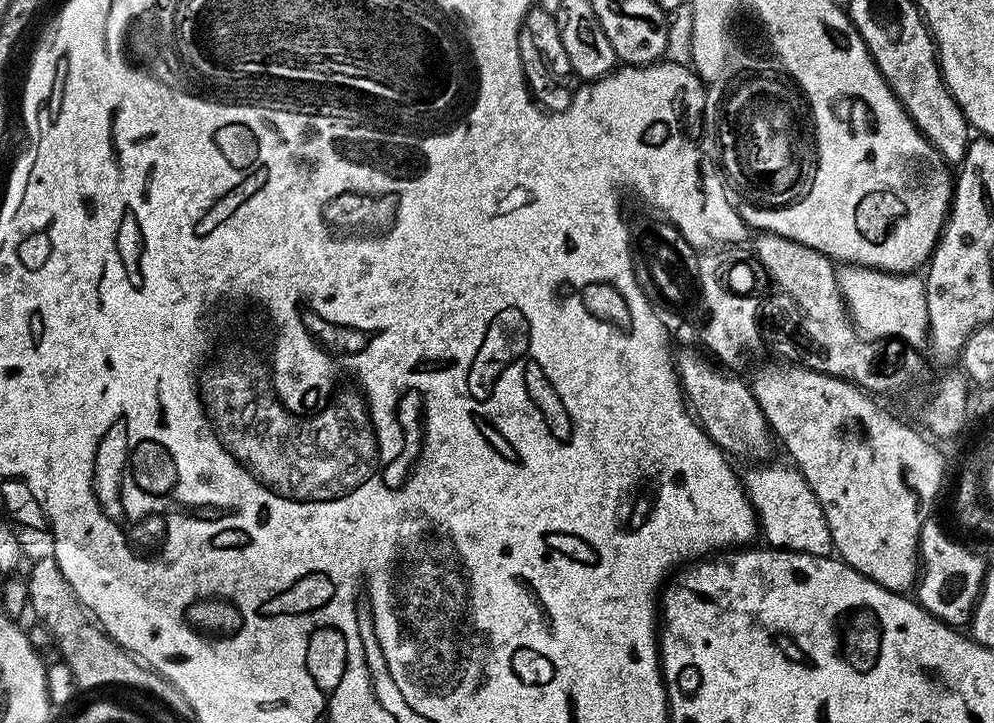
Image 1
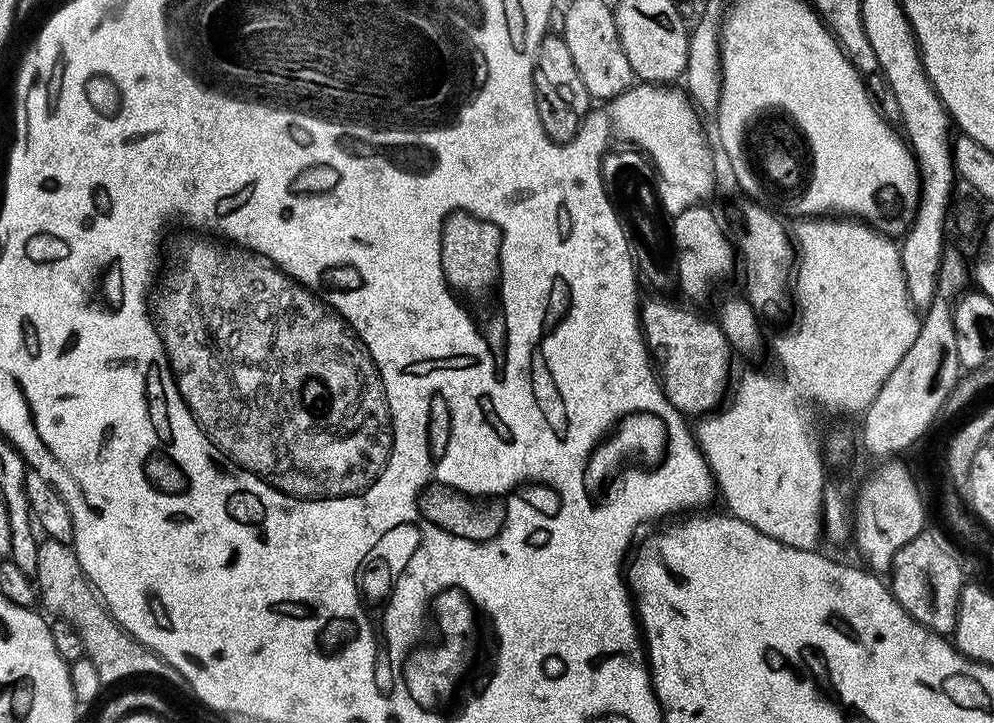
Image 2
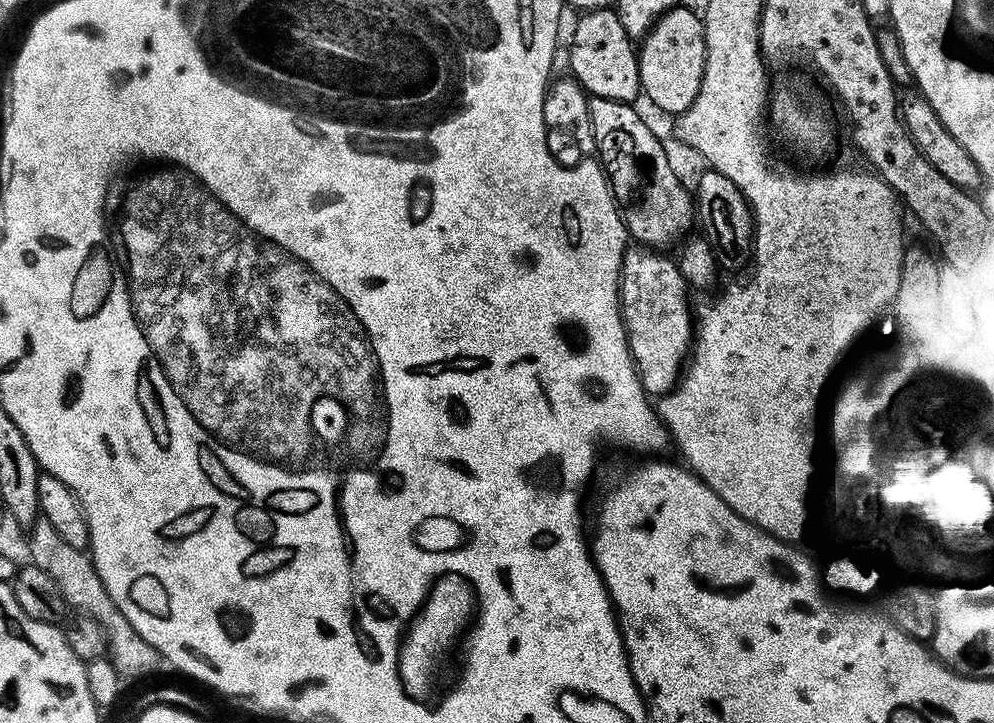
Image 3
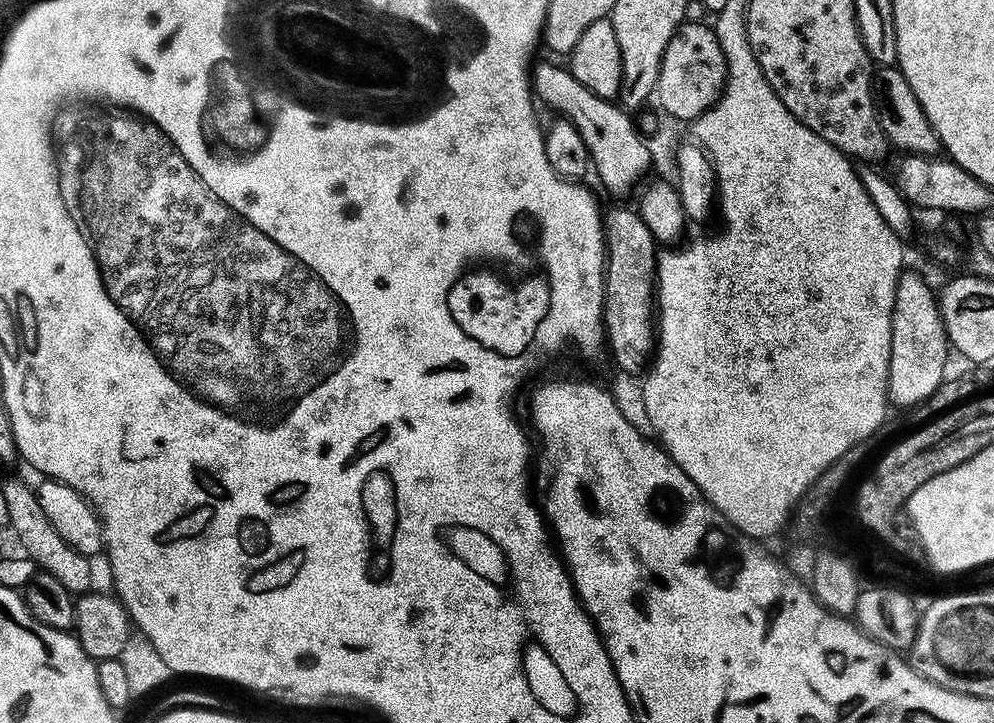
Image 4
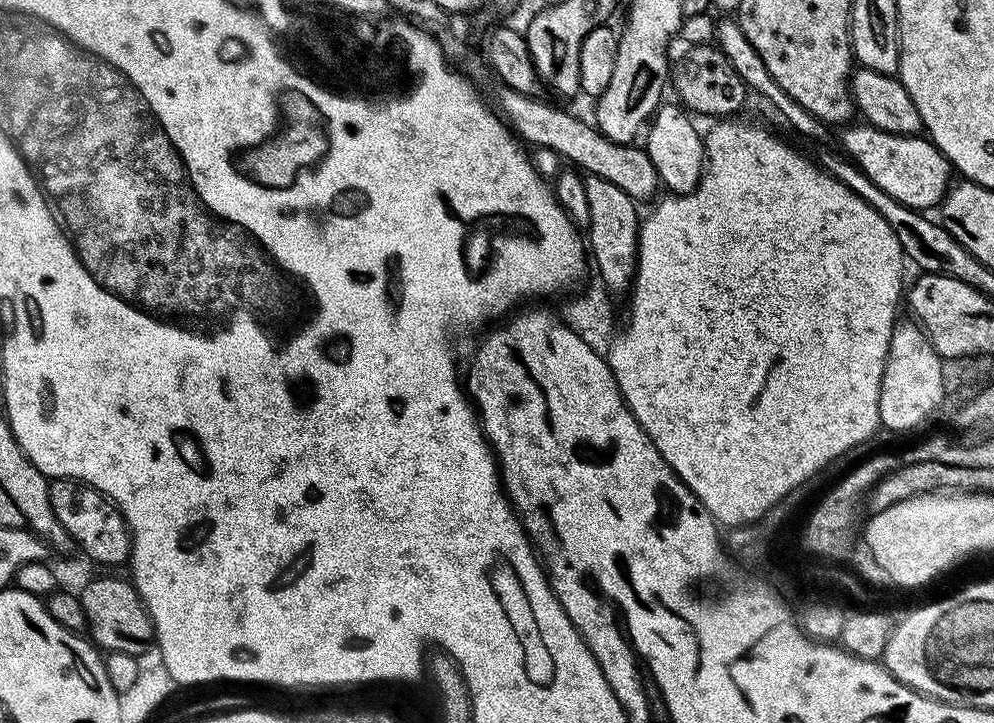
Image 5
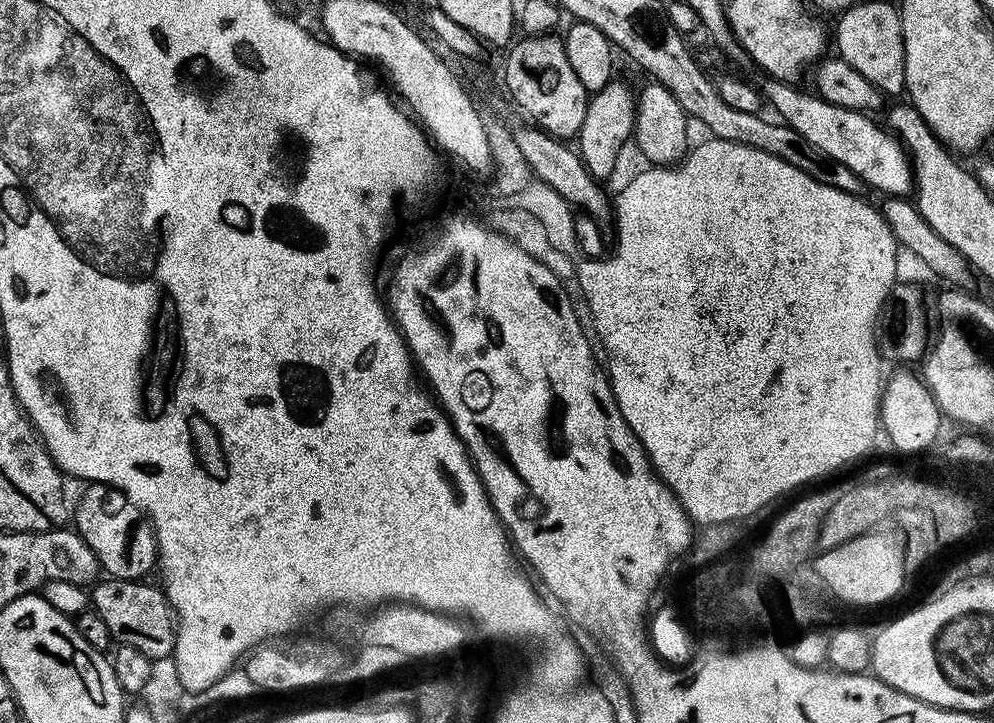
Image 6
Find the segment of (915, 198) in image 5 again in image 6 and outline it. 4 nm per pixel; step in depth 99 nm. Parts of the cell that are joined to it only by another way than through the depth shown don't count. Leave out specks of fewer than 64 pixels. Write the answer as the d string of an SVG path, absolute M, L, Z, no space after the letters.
M765 77L764 82L760 84L761 95L774 106L780 114L779 119L798 131L804 139L813 147L818 149L824 155L834 161L844 163L845 166L857 177L861 178L864 184L869 188L874 188L882 192L884 196L903 196L905 197L914 186L914 177L912 174L911 160L909 160L906 151L901 146L899 140L885 127L875 124L867 113L846 110L845 107L834 106L833 103L826 103L824 99L815 93L802 92L796 90L791 83L787 81Z

